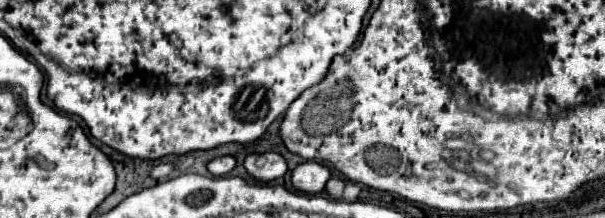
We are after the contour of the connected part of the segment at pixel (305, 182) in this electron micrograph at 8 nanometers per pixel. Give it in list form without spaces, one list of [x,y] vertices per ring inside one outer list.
[[[304,162],[292,172],[292,186],[306,194],[320,194],[324,192],[326,182],[330,180],[332,172],[326,164],[320,162]]]

